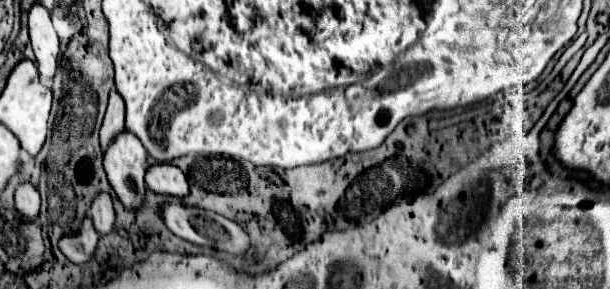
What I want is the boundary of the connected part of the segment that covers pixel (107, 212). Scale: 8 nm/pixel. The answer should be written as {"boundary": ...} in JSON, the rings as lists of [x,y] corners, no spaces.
{"boundary":[[[98,194],[90,206],[90,214],[94,220],[94,228],[100,234],[108,234],[114,228],[114,208],[110,194]]]}

